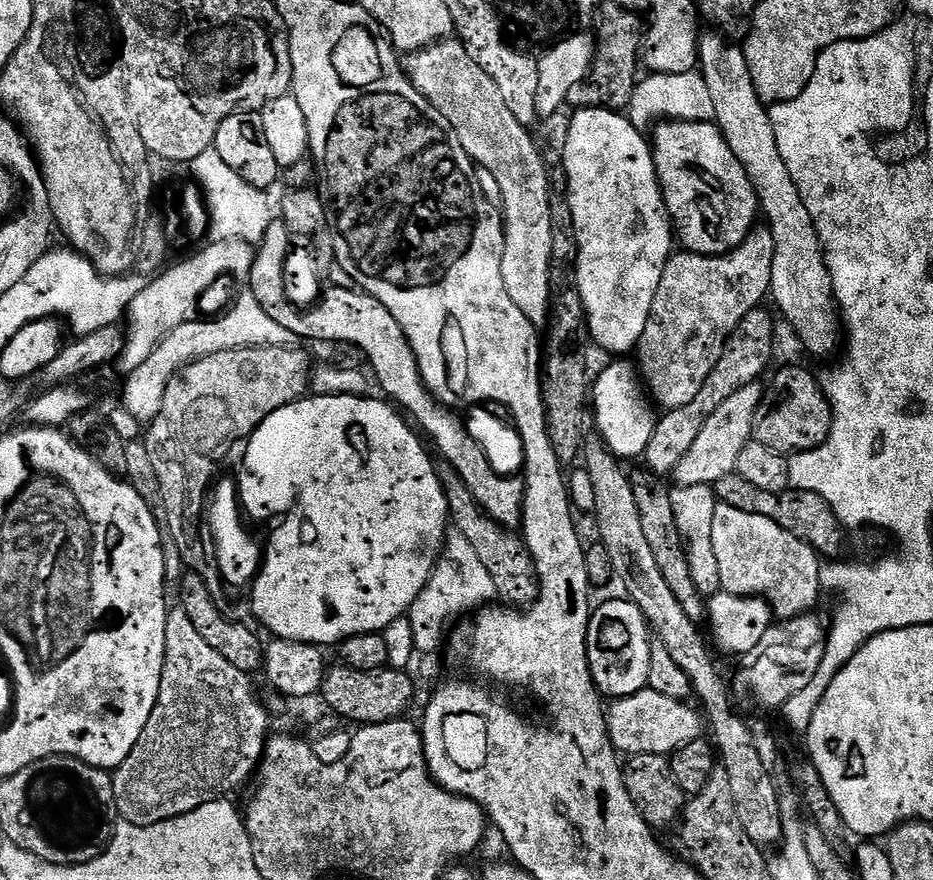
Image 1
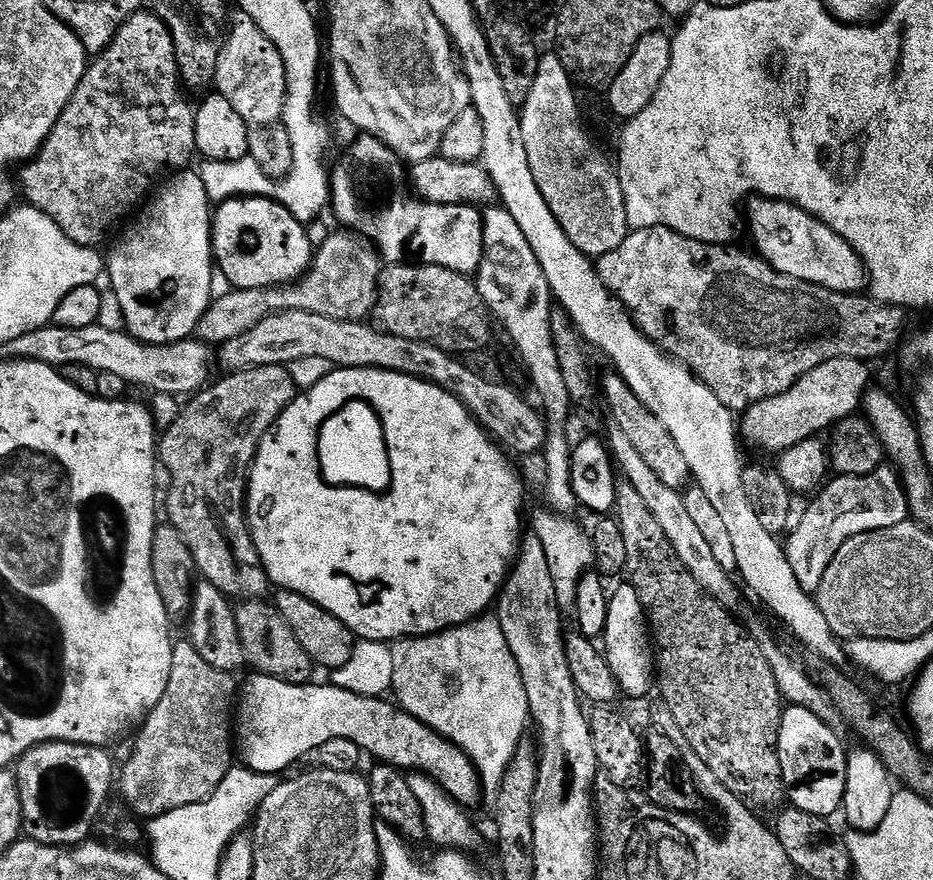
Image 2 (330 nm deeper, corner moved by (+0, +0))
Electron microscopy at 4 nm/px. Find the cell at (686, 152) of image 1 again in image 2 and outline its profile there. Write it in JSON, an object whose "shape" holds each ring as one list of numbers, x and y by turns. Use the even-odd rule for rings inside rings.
{"shape":[[760,198,755,202,756,217,752,220,752,236,760,247,759,255,774,271,802,282,817,284,831,292,860,294,869,287,870,273,864,257,825,220,799,208,791,200]]}

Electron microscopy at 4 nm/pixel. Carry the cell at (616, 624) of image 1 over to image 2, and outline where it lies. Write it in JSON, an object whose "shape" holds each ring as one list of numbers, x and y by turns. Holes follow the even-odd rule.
{"shape":[[631,583,614,591,608,597,606,626,602,635,602,652,624,696,644,696,654,688,654,641,650,635,648,618,638,594]]}

